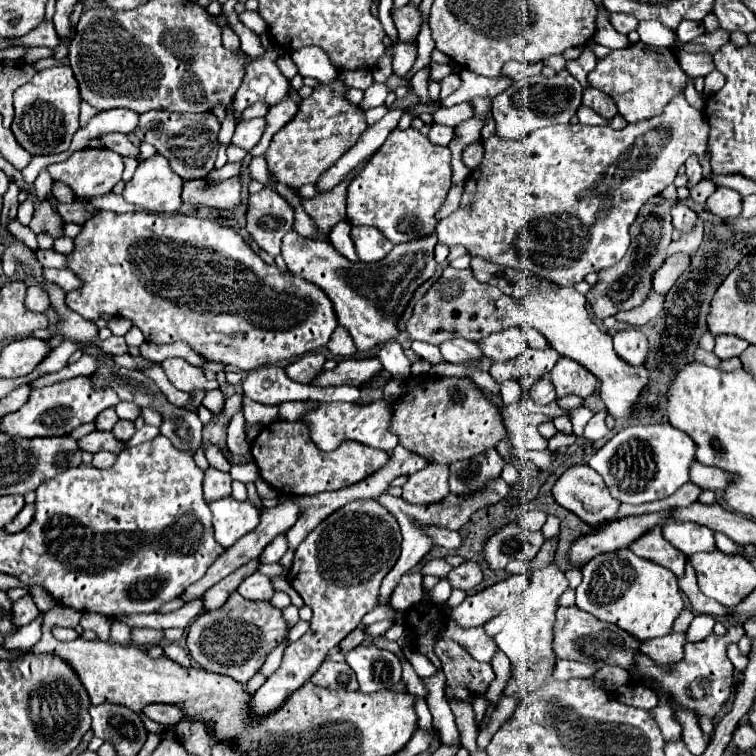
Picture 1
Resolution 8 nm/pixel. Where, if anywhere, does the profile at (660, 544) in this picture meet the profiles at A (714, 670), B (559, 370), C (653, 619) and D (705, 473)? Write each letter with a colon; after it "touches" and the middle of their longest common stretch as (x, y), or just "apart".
A: apart
B: apart
C: touches (654, 562)
D: apart

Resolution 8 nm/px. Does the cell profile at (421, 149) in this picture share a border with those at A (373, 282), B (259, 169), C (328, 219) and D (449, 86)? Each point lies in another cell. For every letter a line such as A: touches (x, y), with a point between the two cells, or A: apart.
A: touches (415, 238)
B: apart
C: touches (345, 195)
D: apart

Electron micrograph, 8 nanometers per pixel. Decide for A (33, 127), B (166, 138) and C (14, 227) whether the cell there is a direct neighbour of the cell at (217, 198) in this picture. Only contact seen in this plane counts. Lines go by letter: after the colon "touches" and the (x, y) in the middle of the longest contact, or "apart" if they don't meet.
A: apart
B: touches (195, 178)
C: apart

